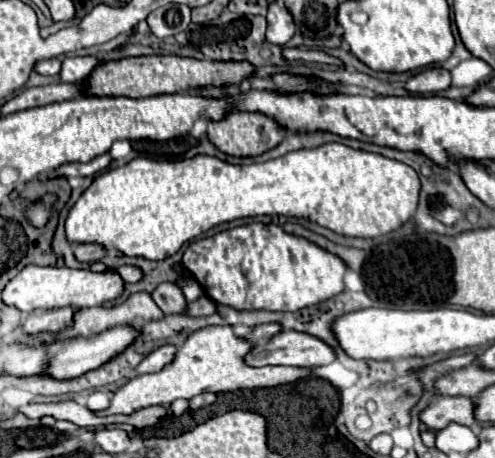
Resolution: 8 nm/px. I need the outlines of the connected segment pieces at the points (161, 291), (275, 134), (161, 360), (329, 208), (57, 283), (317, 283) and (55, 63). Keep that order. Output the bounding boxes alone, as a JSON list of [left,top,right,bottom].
[[152,282,186,314],[208,110,286,156],[136,346,176,374],[64,144,420,260],[2,266,124,312],[182,222,346,312],[34,58,62,76]]

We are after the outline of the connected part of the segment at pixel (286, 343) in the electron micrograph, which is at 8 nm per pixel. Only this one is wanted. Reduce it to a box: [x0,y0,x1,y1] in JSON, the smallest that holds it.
[244,330,334,368]

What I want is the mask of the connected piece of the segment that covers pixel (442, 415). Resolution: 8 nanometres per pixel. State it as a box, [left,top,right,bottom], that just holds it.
[420,396,476,430]

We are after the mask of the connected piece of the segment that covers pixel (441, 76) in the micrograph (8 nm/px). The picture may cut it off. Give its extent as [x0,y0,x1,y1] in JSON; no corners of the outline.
[406,68,452,94]

